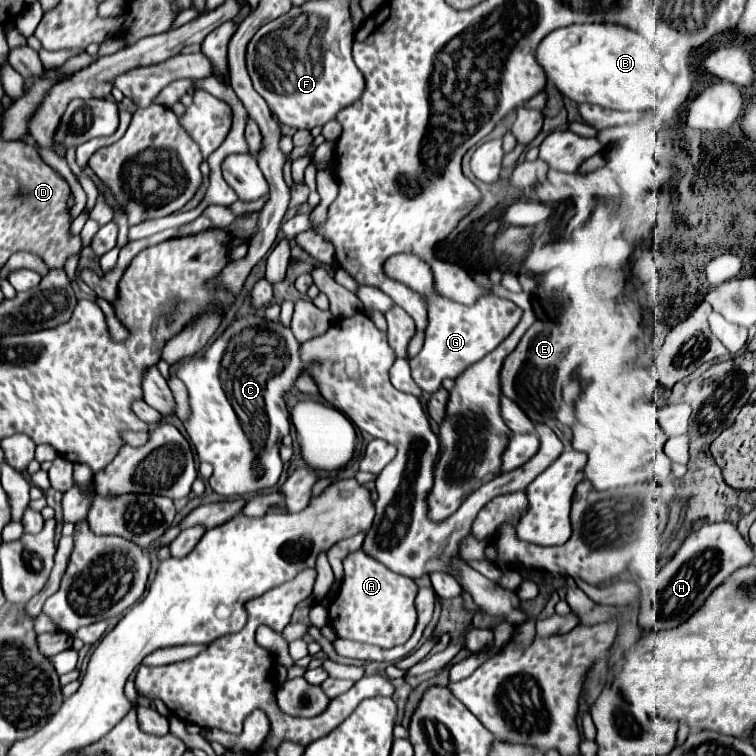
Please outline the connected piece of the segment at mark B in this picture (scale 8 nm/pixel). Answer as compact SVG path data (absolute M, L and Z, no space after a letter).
M611 23L559 27L537 45L535 59L563 97L615 111L647 111L661 101L673 85L671 75L661 65L661 55L647 49L637 33Z

